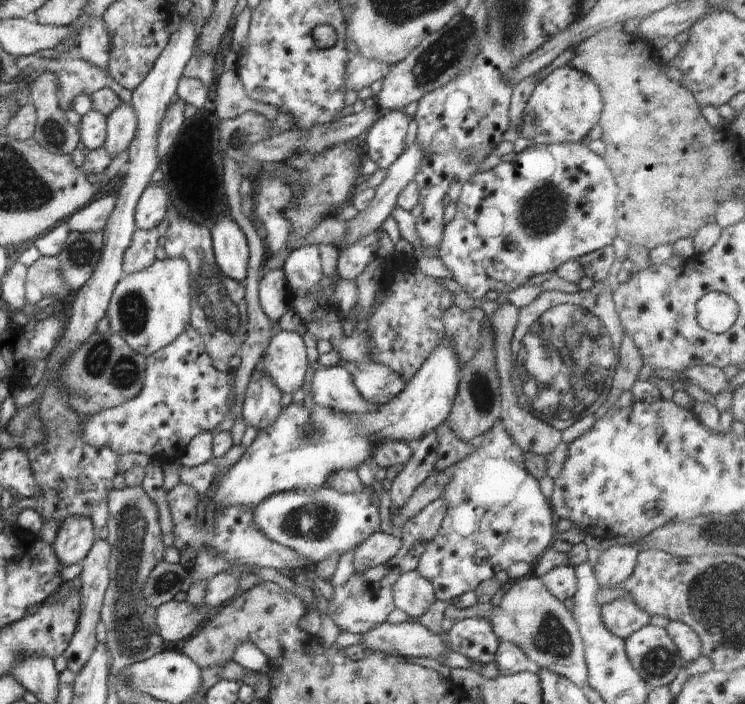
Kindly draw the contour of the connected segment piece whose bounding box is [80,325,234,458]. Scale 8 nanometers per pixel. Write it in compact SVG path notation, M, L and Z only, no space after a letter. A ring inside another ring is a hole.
M190 325L190 328L186 328L172 344L146 357L144 386L136 398L114 408L96 412L94 415L84 415L84 420L80 422L80 434L86 444L99 448L106 446L120 456L131 452L144 454L146 450L146 454L151 457L176 458L182 452L182 448L186 449L186 444L189 444L196 434L200 432L216 434L221 423L229 418L234 406L230 379L230 374L218 372L214 368L212 360L207 356L200 334Z

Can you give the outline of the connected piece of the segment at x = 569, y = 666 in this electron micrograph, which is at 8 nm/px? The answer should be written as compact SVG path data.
M533 573L518 579L504 594L498 606L490 603L459 608L447 602L444 618L460 621L466 618L490 620L492 632L499 642L514 642L526 652L528 660L534 661L540 669L548 669L556 675L568 678L578 688L588 686L588 670L584 657L584 646L576 620L563 602L550 594L540 577Z

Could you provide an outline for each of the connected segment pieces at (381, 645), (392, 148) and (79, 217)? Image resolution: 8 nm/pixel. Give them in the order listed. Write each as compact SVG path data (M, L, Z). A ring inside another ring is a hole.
M387 621L362 636L361 644L370 650L391 653L398 652L408 660L434 658L444 663L448 648L439 634L434 634L418 622L389 624Z
M404 110L383 112L379 120L364 135L365 157L374 161L378 169L388 169L401 156L411 119Z
M102 196L92 200L87 206L78 210L76 214L70 216L68 228L75 232L98 232L103 230L108 224L110 214L113 214L116 208L116 199L114 196Z

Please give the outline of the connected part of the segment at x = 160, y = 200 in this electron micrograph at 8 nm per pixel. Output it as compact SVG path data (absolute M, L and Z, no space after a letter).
M157 182L150 183L138 200L134 214L136 229L151 230L157 228L166 217L168 208L171 207L170 194L162 186L156 186Z

